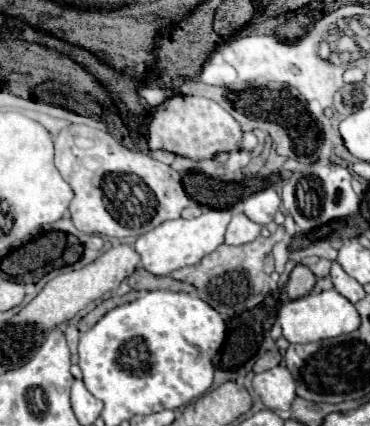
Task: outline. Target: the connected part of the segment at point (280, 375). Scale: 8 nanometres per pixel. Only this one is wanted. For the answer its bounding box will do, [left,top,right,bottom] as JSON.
[252,364,296,410]

